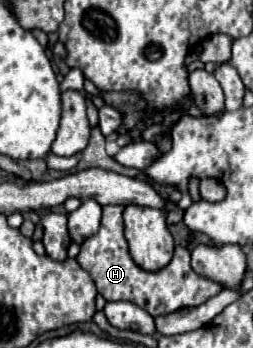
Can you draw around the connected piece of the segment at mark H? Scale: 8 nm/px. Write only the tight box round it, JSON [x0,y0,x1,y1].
[77,206,221,316]

